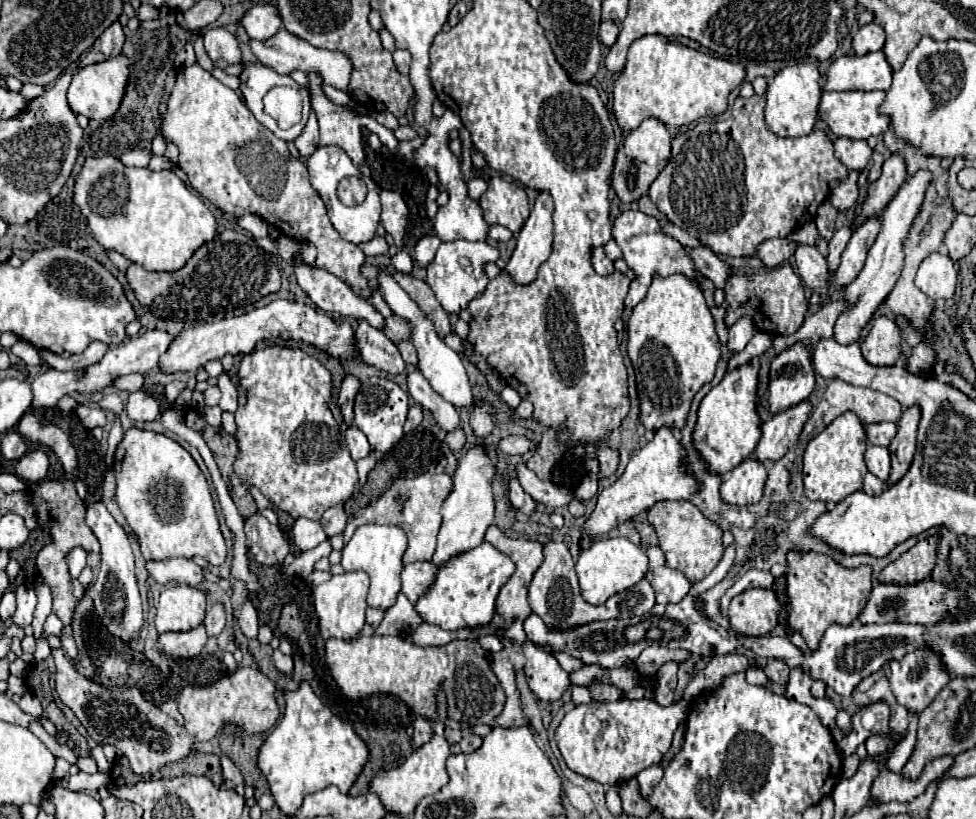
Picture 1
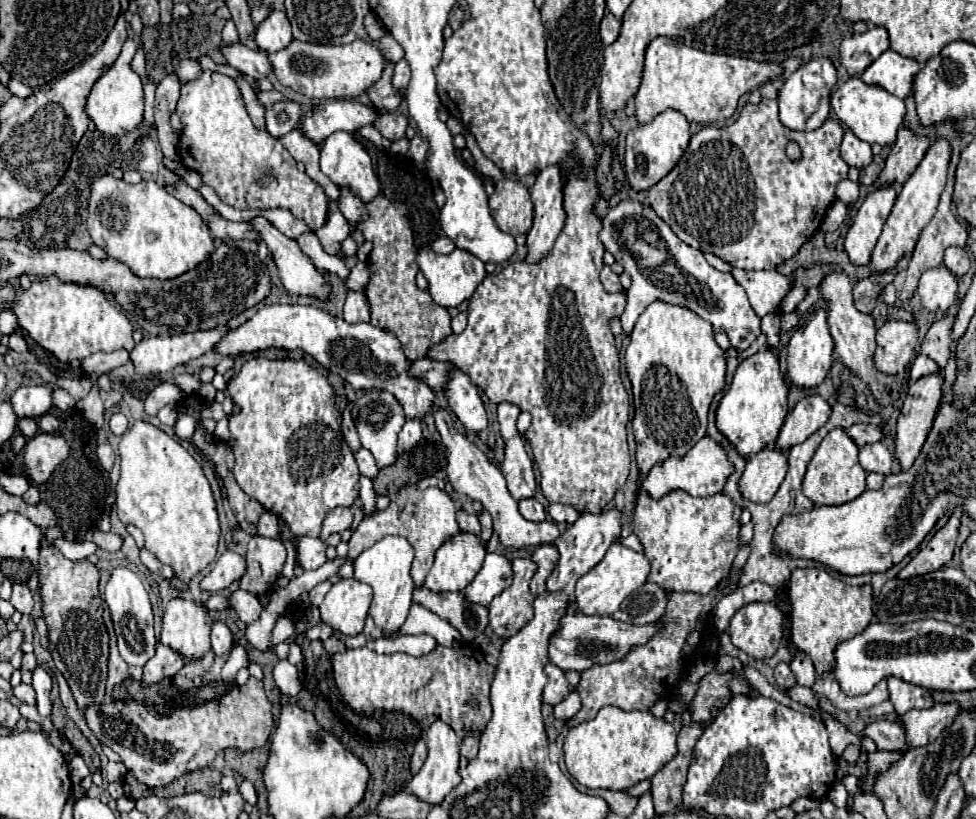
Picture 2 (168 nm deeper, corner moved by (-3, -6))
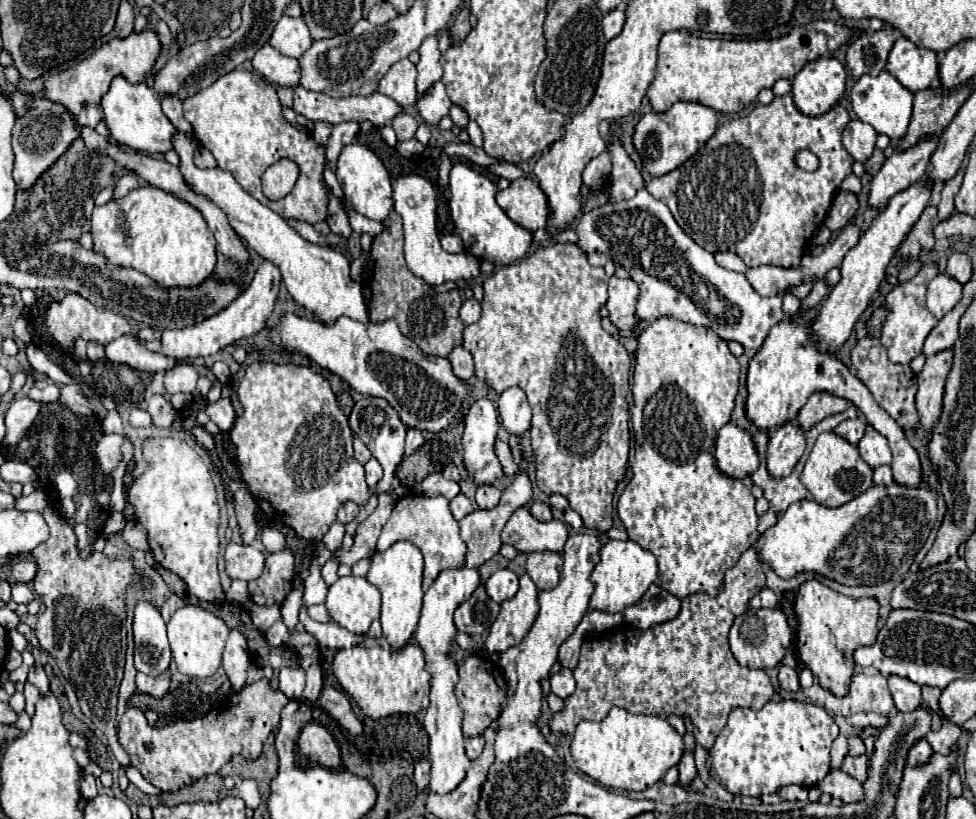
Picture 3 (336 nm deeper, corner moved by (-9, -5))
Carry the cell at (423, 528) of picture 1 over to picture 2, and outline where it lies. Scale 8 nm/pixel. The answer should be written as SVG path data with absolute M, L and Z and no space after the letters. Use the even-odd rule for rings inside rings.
M403 486L397 492L395 500L391 500L391 504L389 504L389 508L385 512L365 516L361 520L361 524L357 526L357 530L353 532L353 536L349 540L349 558L355 560L361 554L361 550L369 548L373 542L381 540L387 534L403 536L415 548L415 560L413 560L413 566L411 566L411 578L413 578L415 586L421 586L425 582L427 572L433 566L433 558L435 558L435 552L441 546L441 542L445 542L445 538L449 538L449 534L457 534L457 530L459 530L455 514L457 514L455 502L451 500L451 496L445 490L441 490L441 488L419 490L415 486Z

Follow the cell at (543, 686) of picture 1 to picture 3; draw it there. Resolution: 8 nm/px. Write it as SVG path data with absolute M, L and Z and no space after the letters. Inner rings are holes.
M563 667L559 673L555 673L555 675L551 677L551 691L553 691L555 695L559 695L561 699L569 697L569 695L573 693L573 689L575 689L575 679L573 679L571 669L565 669L565 667Z

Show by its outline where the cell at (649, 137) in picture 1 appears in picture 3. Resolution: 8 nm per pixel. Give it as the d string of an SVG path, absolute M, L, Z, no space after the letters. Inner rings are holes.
M679 101L663 113L653 111L653 113L643 115L635 127L633 143L643 159L645 169L653 177L661 177L661 175L677 169L691 155L695 155L717 131L717 121L719 121L719 113L713 107L707 107L703 103Z

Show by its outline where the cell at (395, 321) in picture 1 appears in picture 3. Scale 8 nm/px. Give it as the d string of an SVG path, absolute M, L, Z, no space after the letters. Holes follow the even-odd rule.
M391 211L389 219L383 221L385 231L375 237L371 253L363 275L363 295L373 323L383 323L383 319L393 319L405 337L411 337L425 355L447 357L457 345L463 343L463 321L459 319L461 297L459 291L435 293L431 285L415 277L403 257L403 227L401 217Z

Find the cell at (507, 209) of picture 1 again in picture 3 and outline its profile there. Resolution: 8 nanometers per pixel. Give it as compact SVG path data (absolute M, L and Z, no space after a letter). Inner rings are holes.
M515 179L511 185L497 193L497 205L517 223L529 231L547 227L549 201L547 195L533 179Z

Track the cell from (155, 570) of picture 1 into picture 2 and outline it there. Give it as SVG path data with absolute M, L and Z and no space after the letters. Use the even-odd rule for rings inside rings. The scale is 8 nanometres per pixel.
M225 552L215 568L201 580L203 592L219 592L227 588L233 580L239 580L245 574L245 558L235 552Z

